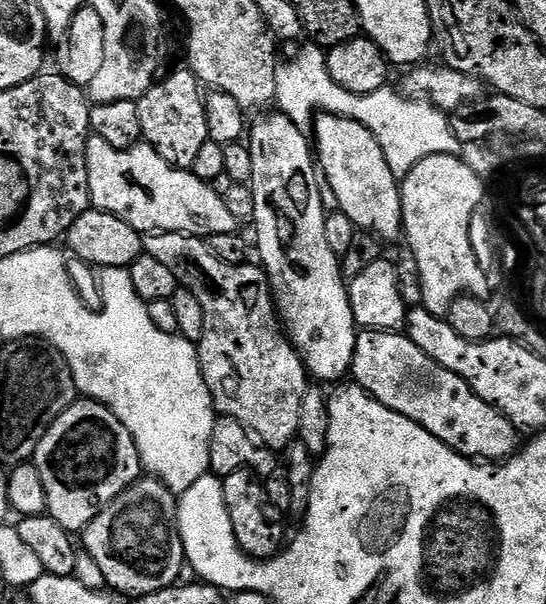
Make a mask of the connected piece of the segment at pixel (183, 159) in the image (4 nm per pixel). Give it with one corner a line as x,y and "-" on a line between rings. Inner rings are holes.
190,70
175,72
152,84
149,91
138,100
141,114
143,140
150,144
165,162
174,168
190,170
201,146
209,138
207,135
207,106
201,81
-
200,88
200,89
199,89

